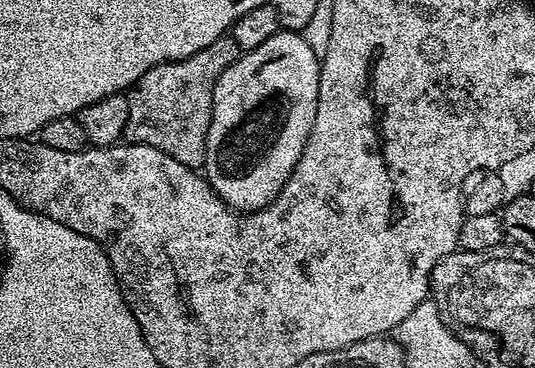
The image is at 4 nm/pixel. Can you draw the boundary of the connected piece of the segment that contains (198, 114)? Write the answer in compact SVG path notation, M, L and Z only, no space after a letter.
M225 33L218 41L210 41L206 49L198 49L185 59L170 59L166 63L154 65L127 92L128 116L124 130L127 142L150 145L170 157L174 157L182 165L193 169L203 168L206 153L206 137L212 120L212 102L214 101L214 85L218 77L230 65L240 58L240 47L233 41L231 34Z

